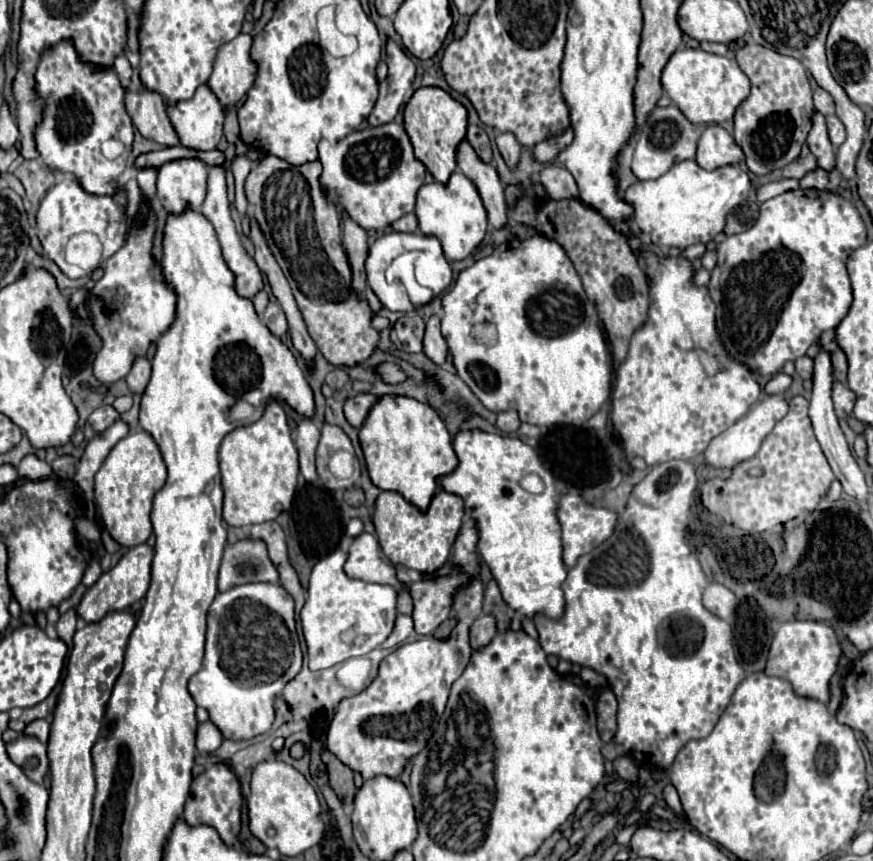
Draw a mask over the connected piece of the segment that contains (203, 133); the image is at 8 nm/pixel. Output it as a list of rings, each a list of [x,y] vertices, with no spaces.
[[[207,83],[197,87],[191,99],[167,105],[167,115],[183,147],[199,151],[217,147],[223,133],[225,111]]]

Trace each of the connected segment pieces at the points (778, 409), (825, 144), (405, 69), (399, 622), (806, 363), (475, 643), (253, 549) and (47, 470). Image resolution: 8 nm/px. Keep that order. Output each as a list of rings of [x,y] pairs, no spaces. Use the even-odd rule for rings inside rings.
[[[765,395],[745,417],[741,417],[733,427],[725,429],[721,435],[717,435],[717,437],[709,443],[709,447],[705,449],[705,459],[707,459],[707,463],[713,465],[713,467],[717,467],[717,469],[723,469],[723,467],[731,469],[731,467],[735,467],[739,461],[745,461],[745,459],[753,457],[753,455],[759,451],[765,435],[769,435],[769,431],[773,429],[773,425],[775,425],[779,419],[785,417],[785,411],[787,411],[787,399],[785,399],[783,395]]]
[[[819,111],[813,113],[813,127],[807,135],[807,145],[809,145],[811,153],[817,157],[819,167],[823,167],[825,171],[831,171],[835,165],[835,149],[829,141],[829,135],[827,135],[825,117]]]
[[[387,39],[387,65],[389,75],[379,83],[379,99],[369,115],[369,125],[377,127],[393,121],[399,107],[405,103],[405,95],[411,91],[415,79],[415,65],[397,45],[395,39]]]
[[[397,615],[395,619],[395,627],[393,627],[393,633],[385,639],[383,647],[385,649],[391,649],[391,647],[397,647],[399,643],[403,643],[413,631],[413,619],[409,615]]]
[[[807,355],[795,361],[795,371],[803,377],[803,379],[811,379],[813,377],[813,359],[809,359]]]
[[[481,615],[473,625],[471,625],[471,647],[485,647],[497,635],[497,625],[493,615]]]
[[[243,539],[237,543],[227,543],[223,551],[217,577],[219,593],[245,583],[279,585],[277,567],[269,559],[263,539]]]
[[[30,454],[24,457],[17,467],[18,475],[25,476],[30,481],[39,481],[37,476],[52,476],[53,470],[45,461],[41,461],[36,455]]]

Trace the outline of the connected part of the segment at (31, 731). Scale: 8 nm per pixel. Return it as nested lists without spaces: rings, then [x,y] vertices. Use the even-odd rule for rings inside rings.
[[[37,719],[37,721],[33,721],[33,723],[27,725],[27,735],[33,735],[37,739],[43,737],[43,741],[45,741],[45,733],[49,733],[49,723],[45,719]]]

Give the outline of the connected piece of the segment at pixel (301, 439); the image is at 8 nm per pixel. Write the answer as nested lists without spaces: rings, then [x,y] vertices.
[[[301,419],[297,425],[297,435],[295,435],[295,447],[299,451],[299,467],[301,475],[305,481],[315,483],[317,481],[317,471],[315,471],[315,451],[319,443],[319,429],[313,425],[311,419]]]

